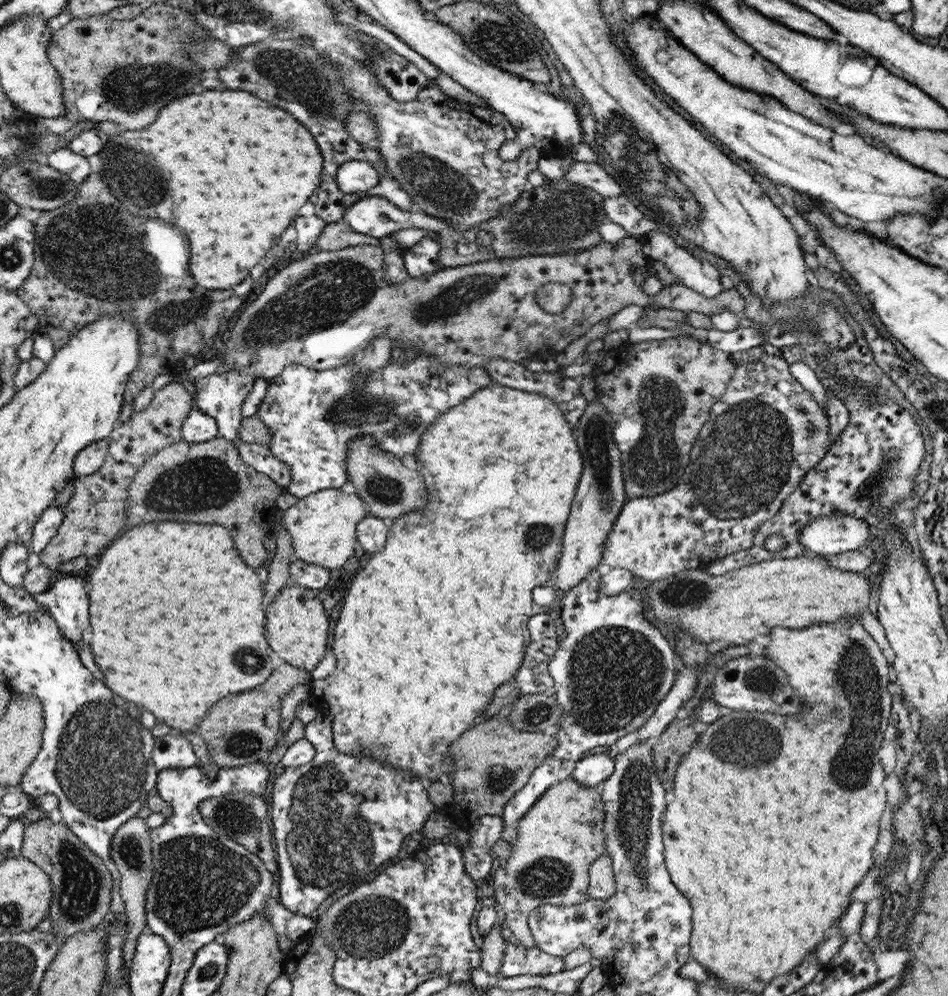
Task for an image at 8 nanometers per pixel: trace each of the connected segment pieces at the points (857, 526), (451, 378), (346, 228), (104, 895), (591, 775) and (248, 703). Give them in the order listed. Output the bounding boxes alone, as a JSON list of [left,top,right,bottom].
[[799,512,872,556],[256,352,493,499],[315,223,380,251],[22,816,112,945],[570,750,615,788],[195,663,312,768]]

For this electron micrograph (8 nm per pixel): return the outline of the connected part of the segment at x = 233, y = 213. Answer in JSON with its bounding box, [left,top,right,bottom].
[98,89,322,290]

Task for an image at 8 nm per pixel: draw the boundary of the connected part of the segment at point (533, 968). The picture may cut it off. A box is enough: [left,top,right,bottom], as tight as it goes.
[499,941,565,978]

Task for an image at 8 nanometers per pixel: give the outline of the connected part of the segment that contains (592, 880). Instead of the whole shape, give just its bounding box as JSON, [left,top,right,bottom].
[589,854,616,900]

